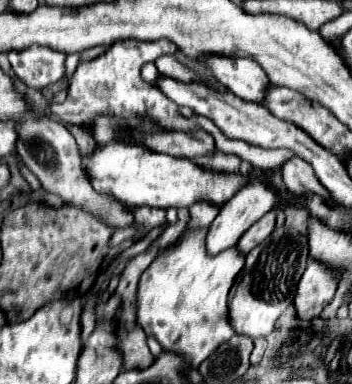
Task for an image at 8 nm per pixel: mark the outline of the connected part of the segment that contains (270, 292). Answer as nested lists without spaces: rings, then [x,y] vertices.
[[[289,227],[275,229],[261,245],[257,245],[245,257],[245,265],[239,271],[229,295],[229,319],[235,333],[259,339],[267,337],[273,331],[275,321],[283,311],[283,301],[293,297],[297,279],[301,279],[307,259],[309,259],[307,237]]]

